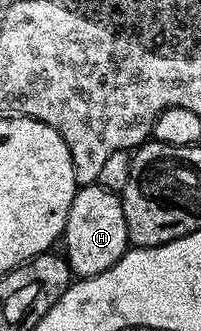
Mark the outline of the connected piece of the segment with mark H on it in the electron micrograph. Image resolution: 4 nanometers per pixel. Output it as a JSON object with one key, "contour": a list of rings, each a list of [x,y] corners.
{"contour":[[[97,182],[79,187],[72,198],[64,233],[64,255],[75,277],[104,274],[104,270],[111,268],[128,251],[130,240],[121,200],[119,193],[109,192]]]}

